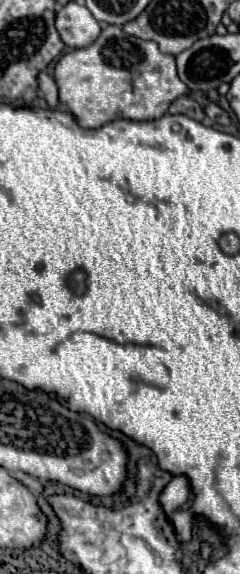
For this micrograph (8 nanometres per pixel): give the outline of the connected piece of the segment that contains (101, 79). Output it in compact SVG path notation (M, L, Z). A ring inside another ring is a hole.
M107 25L103 27L101 35L95 43L83 49L73 49L65 53L57 65L53 79L59 87L59 103L65 105L65 109L77 119L79 127L101 127L113 119L131 119L131 121L149 121L159 119L167 107L181 95L187 95L187 87L177 77L175 69L175 57L165 55L159 51L157 43L143 41L137 37L127 37L121 27Z

